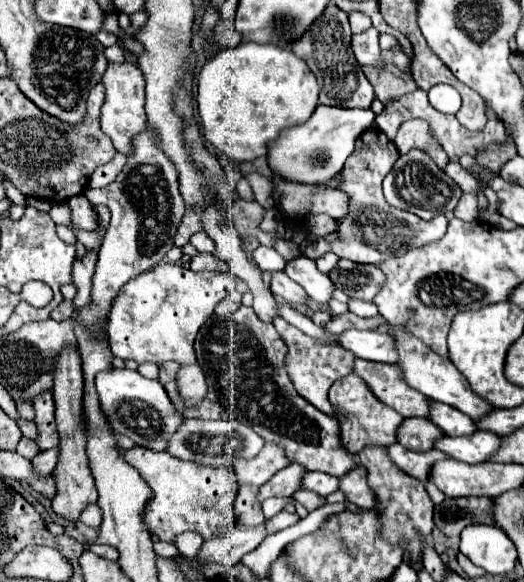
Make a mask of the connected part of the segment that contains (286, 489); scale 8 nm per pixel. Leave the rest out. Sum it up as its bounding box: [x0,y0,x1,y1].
[257,464,305,502]

